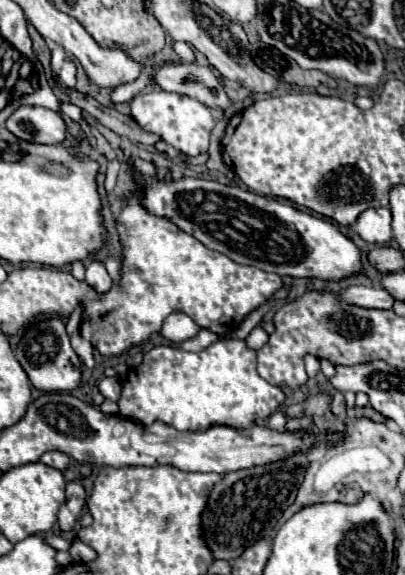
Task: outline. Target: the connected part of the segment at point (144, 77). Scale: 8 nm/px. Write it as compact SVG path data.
M148 63L148 65L146 65L146 71L144 71L136 81L114 87L114 89L112 89L112 95L110 95L110 101L112 101L112 103L128 103L128 101L132 101L132 99L148 85L150 73L152 73L152 65Z

